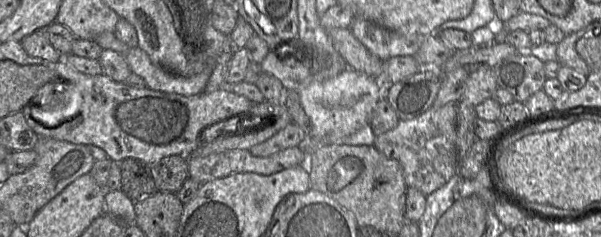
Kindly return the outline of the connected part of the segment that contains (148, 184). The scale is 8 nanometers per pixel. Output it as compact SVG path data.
M135 158L119 162L121 170L121 191L133 202L158 191L151 166Z

